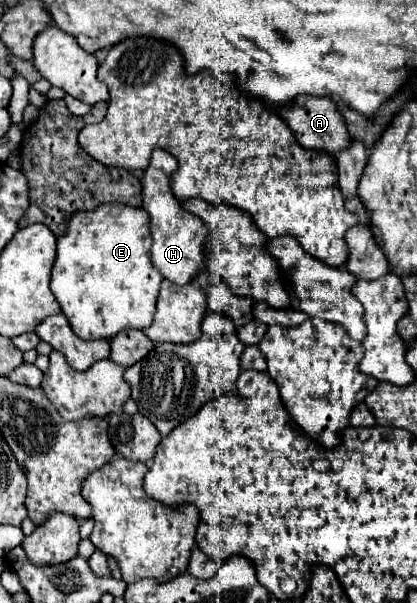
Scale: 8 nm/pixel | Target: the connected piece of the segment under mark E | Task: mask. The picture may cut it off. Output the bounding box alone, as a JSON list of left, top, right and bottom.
[50,203,162,339]

